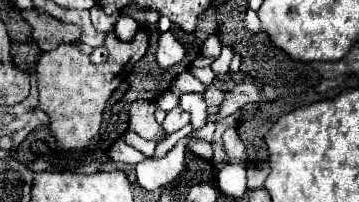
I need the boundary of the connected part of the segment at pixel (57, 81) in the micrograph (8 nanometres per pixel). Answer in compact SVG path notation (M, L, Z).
M139 26L131 42L121 42L115 32L107 32L105 48L109 50L109 58L103 64L91 64L88 55L69 43L62 44L57 50L43 52L37 62L39 108L51 118L51 132L57 138L57 146L65 152L81 152L99 134L103 108L113 90L145 56L149 48L149 32L145 26Z

